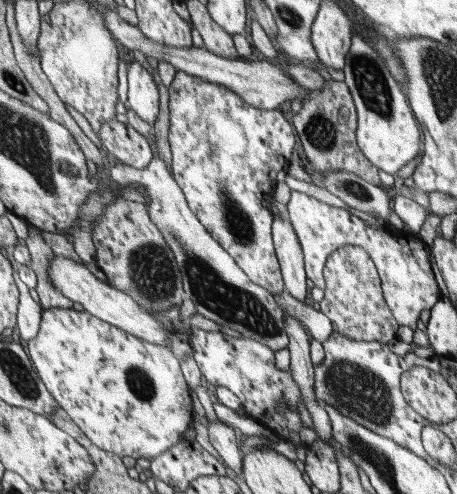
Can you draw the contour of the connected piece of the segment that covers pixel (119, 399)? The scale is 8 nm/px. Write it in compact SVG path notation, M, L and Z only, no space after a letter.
M55 307L54 309L43 311L39 335L28 343L27 348L30 359L35 365L35 370L38 371L43 383L51 390L60 407L66 409L66 412L74 419L74 422L93 444L105 451L118 453L120 456L131 456L135 460L143 457L143 459L151 461L151 459L163 455L167 450L171 450L173 446L178 445L185 438L187 430L192 426L193 399L191 399L191 393L189 393L189 385L185 381L180 359L169 347L159 346L154 342L145 341L142 338L131 335L131 333L126 333L125 330L107 324L107 321L102 321L80 307L70 309Z

